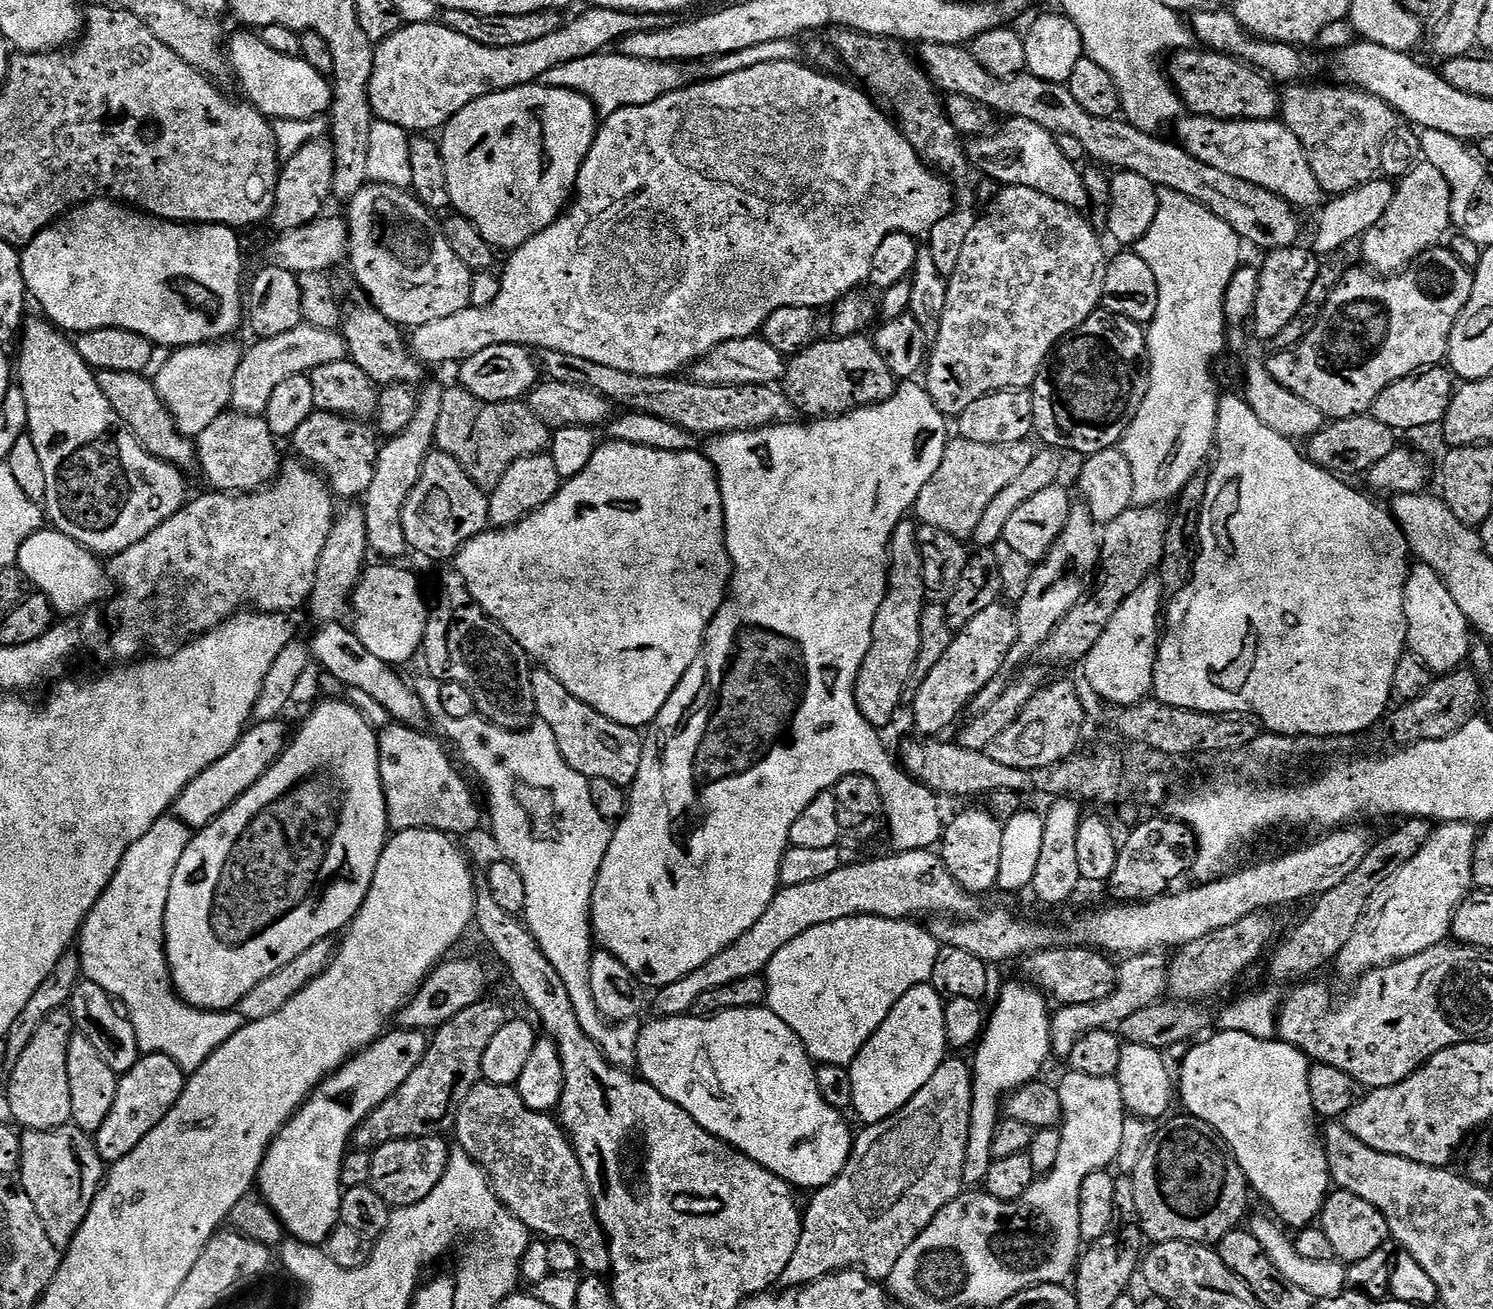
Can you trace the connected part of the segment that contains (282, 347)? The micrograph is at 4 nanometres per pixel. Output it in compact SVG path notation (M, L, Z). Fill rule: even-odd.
M305 323L299 324L294 330L286 330L286 334L278 334L278 338L260 338L255 342L257 344L240 357L231 403L235 411L251 416L261 415L266 406L270 406L274 389L286 382L286 378L311 374L318 366L343 364L348 360L348 346L339 331Z

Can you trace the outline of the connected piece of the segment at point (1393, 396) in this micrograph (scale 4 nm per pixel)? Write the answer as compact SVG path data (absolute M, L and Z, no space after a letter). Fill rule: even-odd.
M1433 366L1422 368L1412 376L1398 378L1398 382L1390 382L1378 398L1374 398L1370 414L1378 418L1378 422L1390 426L1397 434L1408 432L1411 428L1428 428L1431 424L1443 425L1446 410L1450 410L1452 397L1456 395L1457 377L1451 367Z

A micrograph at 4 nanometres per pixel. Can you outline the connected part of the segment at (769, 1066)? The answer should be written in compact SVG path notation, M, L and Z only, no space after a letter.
M767 1006L731 1008L729 1012L718 1012L715 1016L689 1014L686 1016L652 1018L649 1024L645 1023L640 1029L635 1067L647 1084L654 1086L654 1090L658 1090L658 1094L670 1098L670 1102L682 1106L682 1110L686 1110L686 1114L690 1114L690 1118L694 1118L694 1122L698 1122L698 1126L702 1126L702 1130L714 1134L731 1148L737 1148L742 1154L746 1154L751 1160L758 1162L778 1178L782 1178L793 1189L808 1188L807 1190L815 1190L826 1187L830 1182L834 1182L834 1178L838 1178L838 1174L842 1174L842 1170L850 1158L854 1143L854 1132L848 1129L848 1124L844 1121L845 1113L839 1108L830 1106L822 1098L816 1081L817 1065L808 1055L806 1046L802 1046L802 1038L798 1038L798 1034L794 1034L794 1030L790 1030L790 1026L786 1026L786 1022L782 1022L782 1018L778 1018L778 1014L774 1014L772 1009Z

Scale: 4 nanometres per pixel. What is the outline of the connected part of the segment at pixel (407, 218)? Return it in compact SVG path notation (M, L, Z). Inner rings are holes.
M369 186L358 190L358 194L347 201L346 208L352 272L357 282L368 291L365 292L367 299L382 315L390 318L390 322L411 330L426 322L435 322L438 318L450 318L450 314L458 314L458 310L469 307L474 273L466 266L466 262L462 262L462 258L458 258L458 254L454 254L437 217L411 191Z

